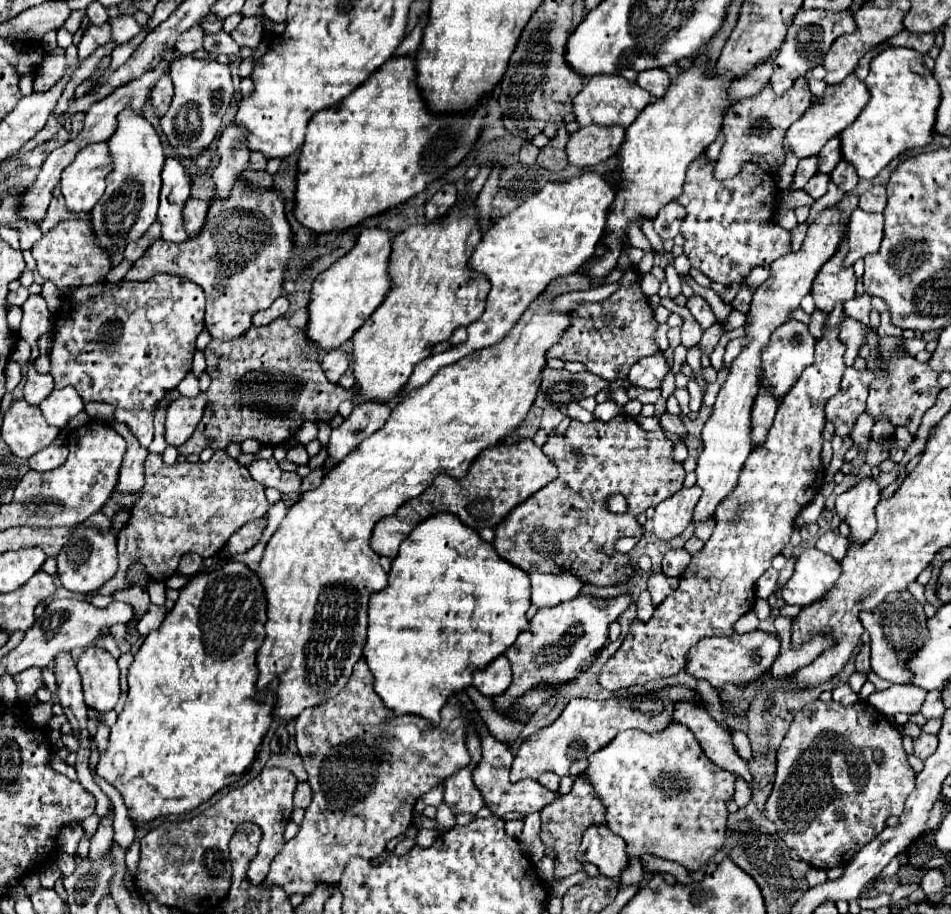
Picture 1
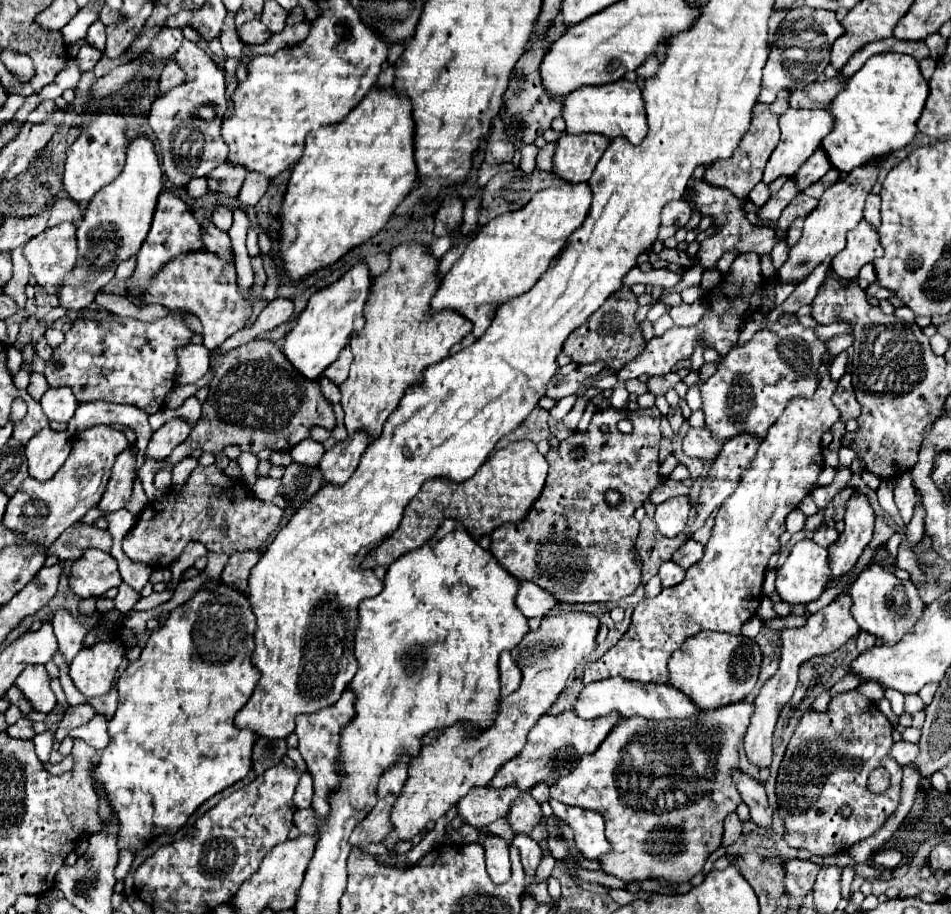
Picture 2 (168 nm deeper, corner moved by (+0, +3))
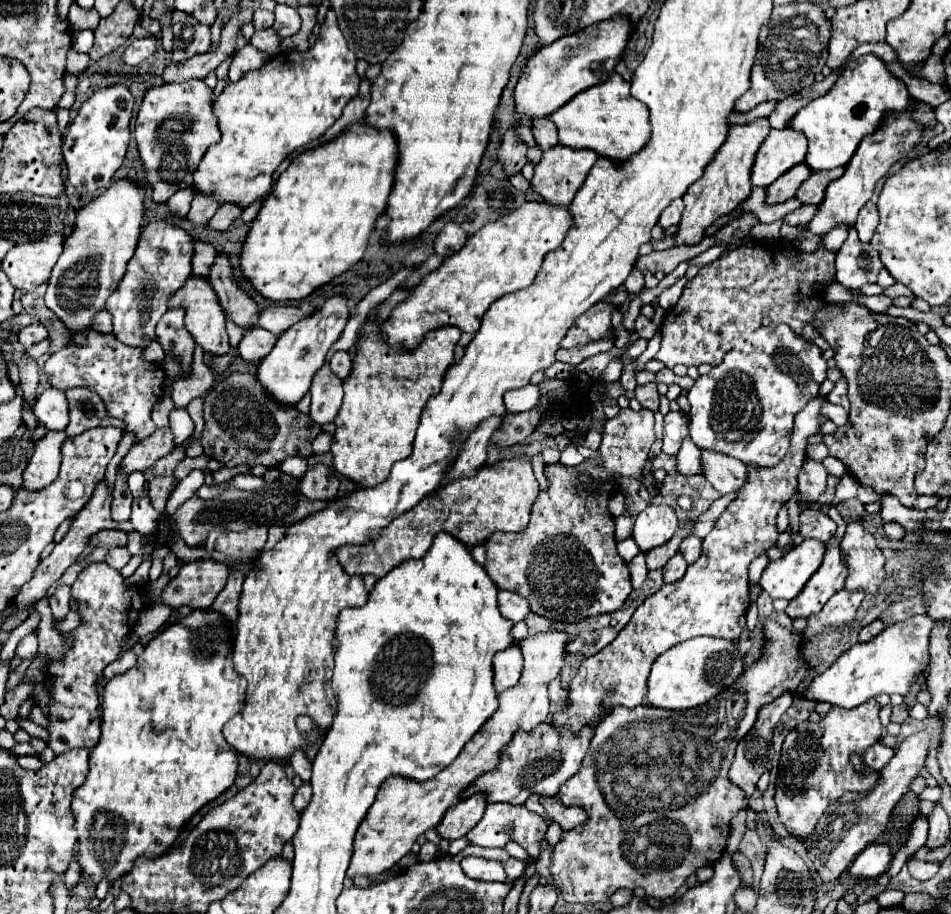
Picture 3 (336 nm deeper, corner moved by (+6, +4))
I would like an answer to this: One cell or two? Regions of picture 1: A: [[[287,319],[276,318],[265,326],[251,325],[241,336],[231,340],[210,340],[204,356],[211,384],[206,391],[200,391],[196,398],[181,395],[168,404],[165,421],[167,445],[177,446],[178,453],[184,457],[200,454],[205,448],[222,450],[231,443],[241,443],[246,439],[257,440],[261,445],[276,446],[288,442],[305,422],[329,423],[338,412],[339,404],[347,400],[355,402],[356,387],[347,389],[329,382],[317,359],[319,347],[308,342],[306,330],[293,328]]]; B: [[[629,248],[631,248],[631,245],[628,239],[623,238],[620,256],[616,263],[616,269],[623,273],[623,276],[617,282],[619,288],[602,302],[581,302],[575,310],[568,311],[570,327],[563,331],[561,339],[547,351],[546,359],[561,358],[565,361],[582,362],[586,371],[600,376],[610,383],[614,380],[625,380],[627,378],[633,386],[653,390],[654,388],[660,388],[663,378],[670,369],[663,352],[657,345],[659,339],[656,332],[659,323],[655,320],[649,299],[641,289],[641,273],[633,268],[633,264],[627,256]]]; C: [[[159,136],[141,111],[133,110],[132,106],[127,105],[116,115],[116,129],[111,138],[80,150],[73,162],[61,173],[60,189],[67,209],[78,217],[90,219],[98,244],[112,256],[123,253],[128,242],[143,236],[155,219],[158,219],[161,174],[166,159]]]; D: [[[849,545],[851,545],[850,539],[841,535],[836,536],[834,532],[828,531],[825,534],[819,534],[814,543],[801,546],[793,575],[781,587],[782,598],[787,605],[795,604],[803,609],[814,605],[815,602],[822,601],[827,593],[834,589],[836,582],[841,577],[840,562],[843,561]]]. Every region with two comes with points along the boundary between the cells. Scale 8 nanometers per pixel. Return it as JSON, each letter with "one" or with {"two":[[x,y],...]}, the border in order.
{"A":{"two":[[206,390],[206,407],[201,419],[190,436],[181,445],[177,446]]},"B":{"two":[[659,351],[641,357],[636,361],[628,369],[627,377]]},"C":{"two":[[106,141],[111,168],[104,178],[105,188],[102,196],[90,209],[89,217]]},"D":{"two":[[812,544],[819,550],[828,553],[839,563]]}}

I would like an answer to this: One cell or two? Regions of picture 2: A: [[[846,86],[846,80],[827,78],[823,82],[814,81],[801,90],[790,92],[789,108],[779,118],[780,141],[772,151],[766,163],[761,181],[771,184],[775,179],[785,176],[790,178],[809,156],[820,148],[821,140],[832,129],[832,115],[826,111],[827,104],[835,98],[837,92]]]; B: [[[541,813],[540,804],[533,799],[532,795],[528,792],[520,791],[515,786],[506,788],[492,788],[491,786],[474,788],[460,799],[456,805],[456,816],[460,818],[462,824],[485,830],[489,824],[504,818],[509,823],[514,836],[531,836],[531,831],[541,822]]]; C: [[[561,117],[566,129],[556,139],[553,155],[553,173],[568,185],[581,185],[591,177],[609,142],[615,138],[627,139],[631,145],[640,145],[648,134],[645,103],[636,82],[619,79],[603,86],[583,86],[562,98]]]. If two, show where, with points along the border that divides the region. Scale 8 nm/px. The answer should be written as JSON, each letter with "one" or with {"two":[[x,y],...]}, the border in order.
{"A":{"two":[[789,108],[807,108],[809,110],[825,108]]},"B":{"two":[[522,792],[512,802],[507,809],[506,815],[503,817]]},"C":{"two":[[565,132],[570,134],[597,133],[609,140]]}}

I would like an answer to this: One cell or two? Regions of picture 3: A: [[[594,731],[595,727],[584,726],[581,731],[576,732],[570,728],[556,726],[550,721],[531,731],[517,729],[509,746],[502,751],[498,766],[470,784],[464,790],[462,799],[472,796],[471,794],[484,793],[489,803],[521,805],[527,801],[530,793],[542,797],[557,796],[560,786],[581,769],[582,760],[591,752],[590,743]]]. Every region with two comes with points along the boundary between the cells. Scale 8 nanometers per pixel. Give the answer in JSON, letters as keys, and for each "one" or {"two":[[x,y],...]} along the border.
{"A":"one"}

